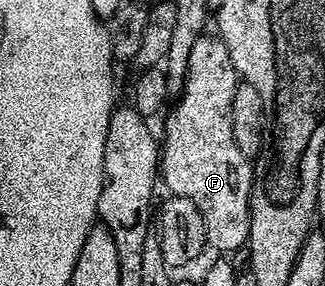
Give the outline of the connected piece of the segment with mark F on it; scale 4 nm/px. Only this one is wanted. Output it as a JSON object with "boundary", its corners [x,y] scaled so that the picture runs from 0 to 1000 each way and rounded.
{"boundary":[[[615,126],[594,161],[575,287],[548,339],[551,381],[517,413],[502,476],[495,462],[495,643],[517,657],[526,685],[582,692],[582,706],[594,706],[594,720],[618,734],[637,794],[637,846],[652,871],[662,864],[674,888],[711,888],[698,881],[745,871],[766,832],[778,573],[763,549],[742,538],[742,524],[729,524],[729,497],[717,483],[717,329],[742,269],[683,140],[649,126]]]}

